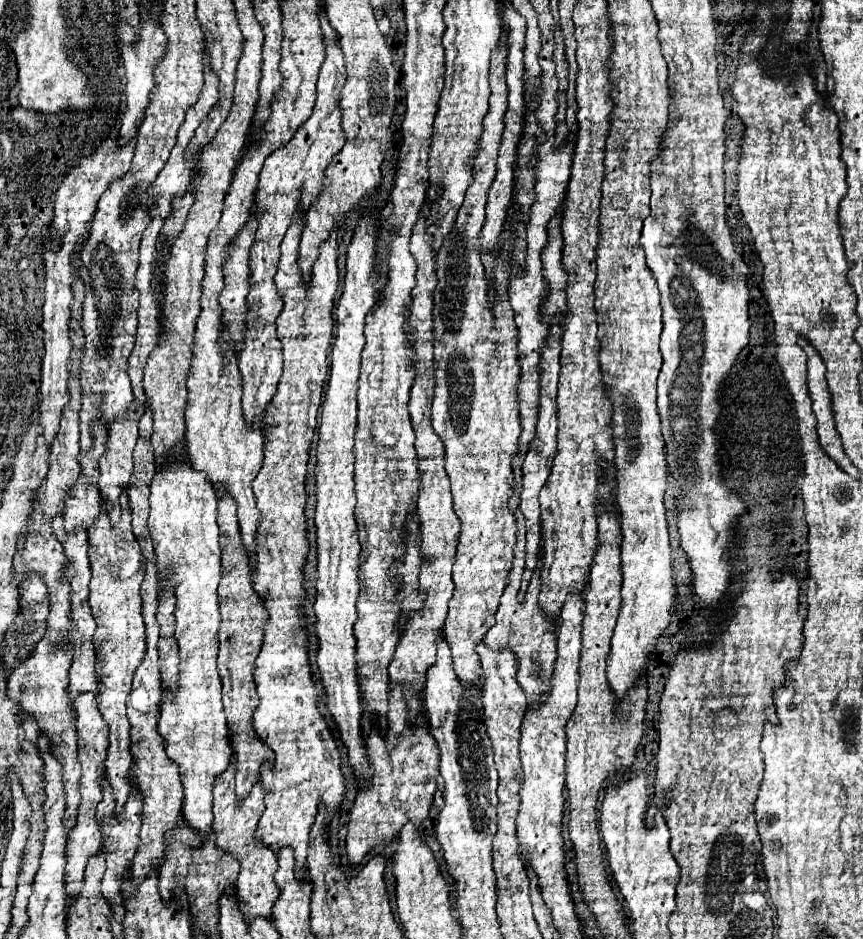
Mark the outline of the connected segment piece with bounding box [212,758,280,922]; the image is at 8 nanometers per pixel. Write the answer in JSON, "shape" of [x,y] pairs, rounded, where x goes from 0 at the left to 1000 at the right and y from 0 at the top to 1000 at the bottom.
{"shape":[[[269,807],[267,818],[250,831],[246,886],[250,888],[250,897],[253,897],[250,901],[260,909],[264,909],[278,918],[278,931],[276,931],[276,939],[273,939],[273,956],[276,956],[276,965],[278,965],[285,982],[294,982],[294,978],[299,978],[299,976],[313,978],[315,965],[324,954],[324,948],[317,939],[317,929],[322,927],[322,916],[320,916],[320,909],[313,907],[313,903],[299,899],[294,892],[297,878],[306,865],[306,841],[299,833],[294,837],[294,841],[290,843],[290,848],[276,858],[273,846],[271,846],[271,816],[273,816],[273,809]]]}

